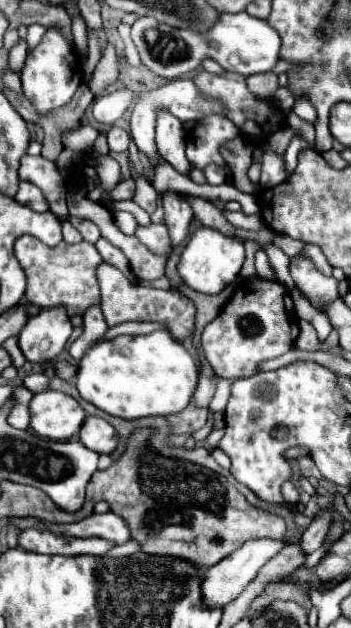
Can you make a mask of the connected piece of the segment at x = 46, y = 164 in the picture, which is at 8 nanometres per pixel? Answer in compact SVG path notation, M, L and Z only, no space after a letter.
M23 155L21 167L19 167L19 179L37 185L43 191L43 195L49 203L49 209L57 217L67 215L67 203L65 203L65 193L63 193L65 185L63 185L61 173L53 161L47 161L43 157Z

